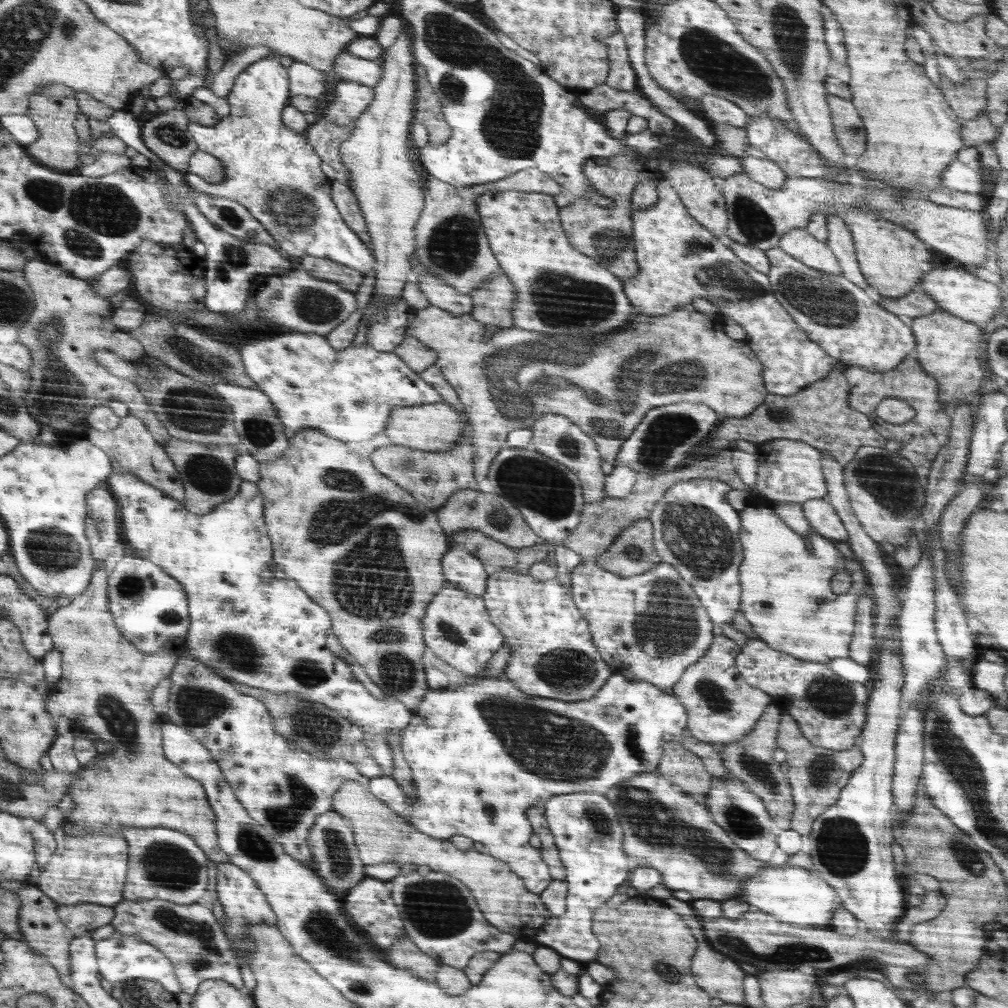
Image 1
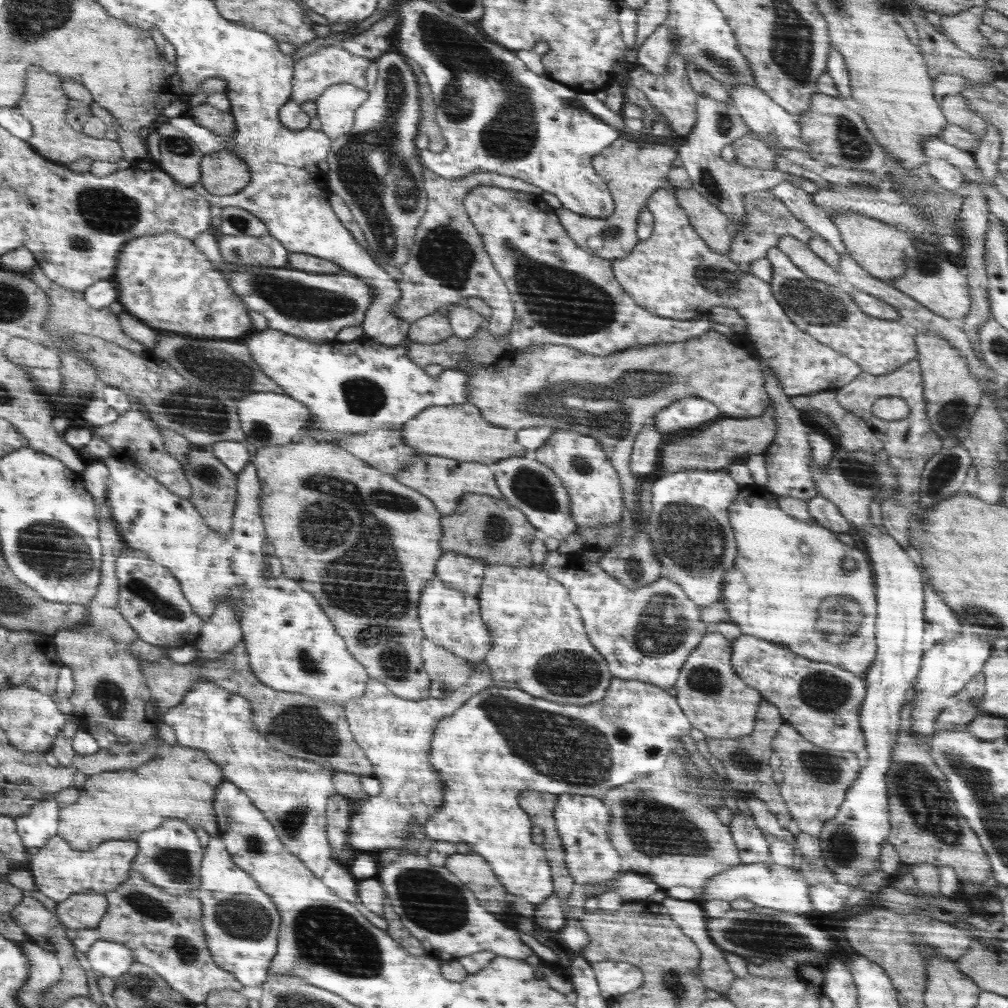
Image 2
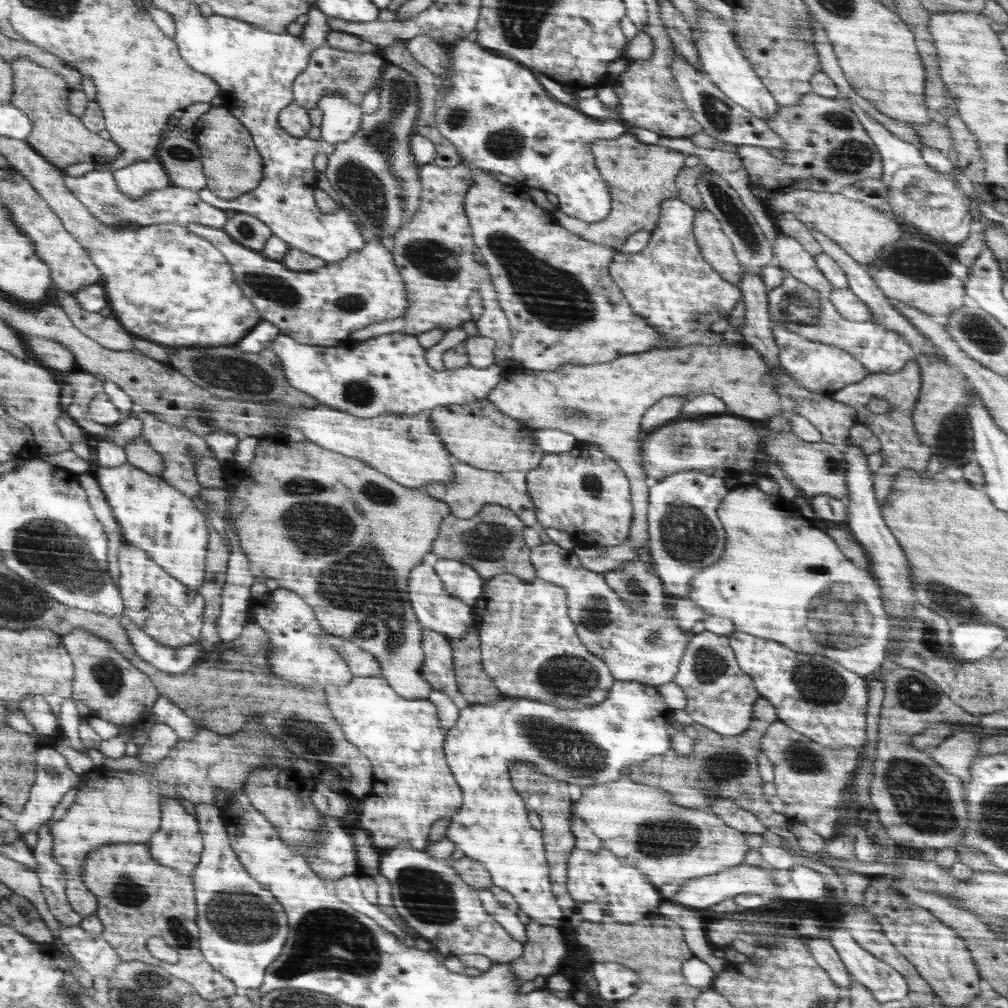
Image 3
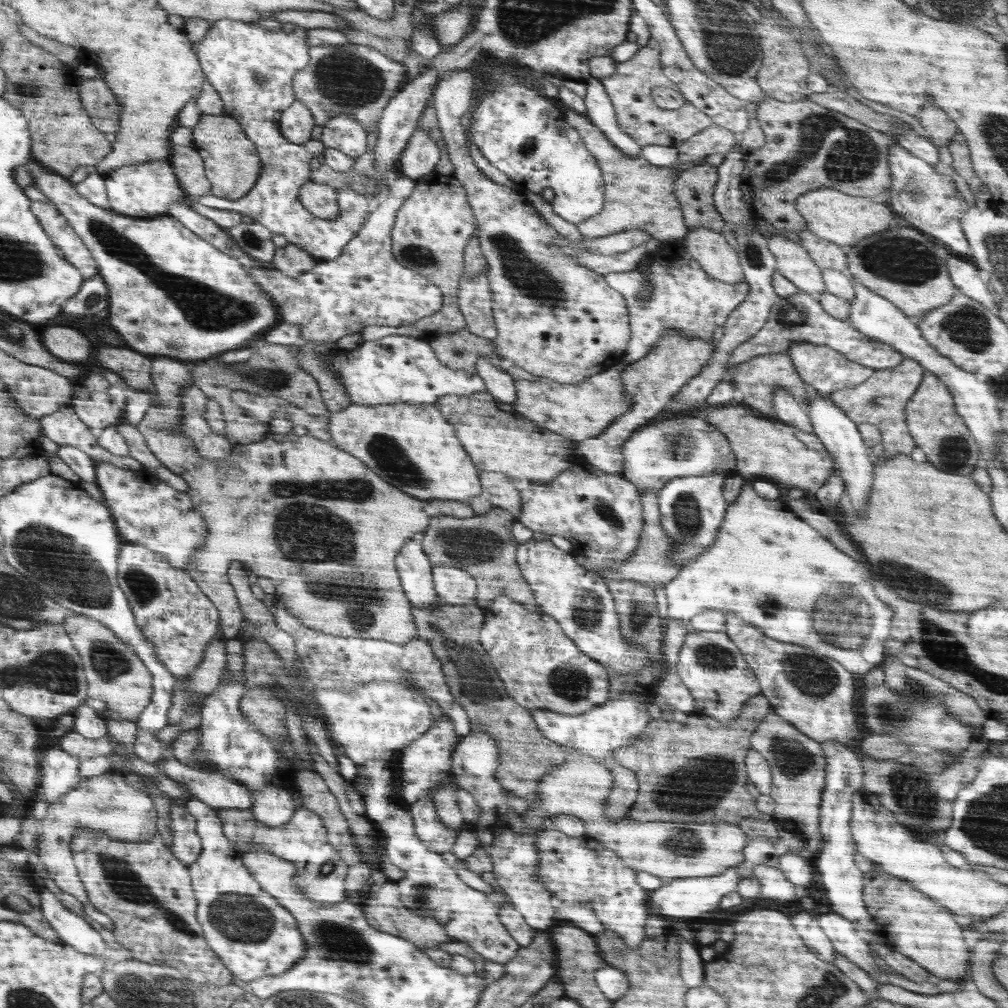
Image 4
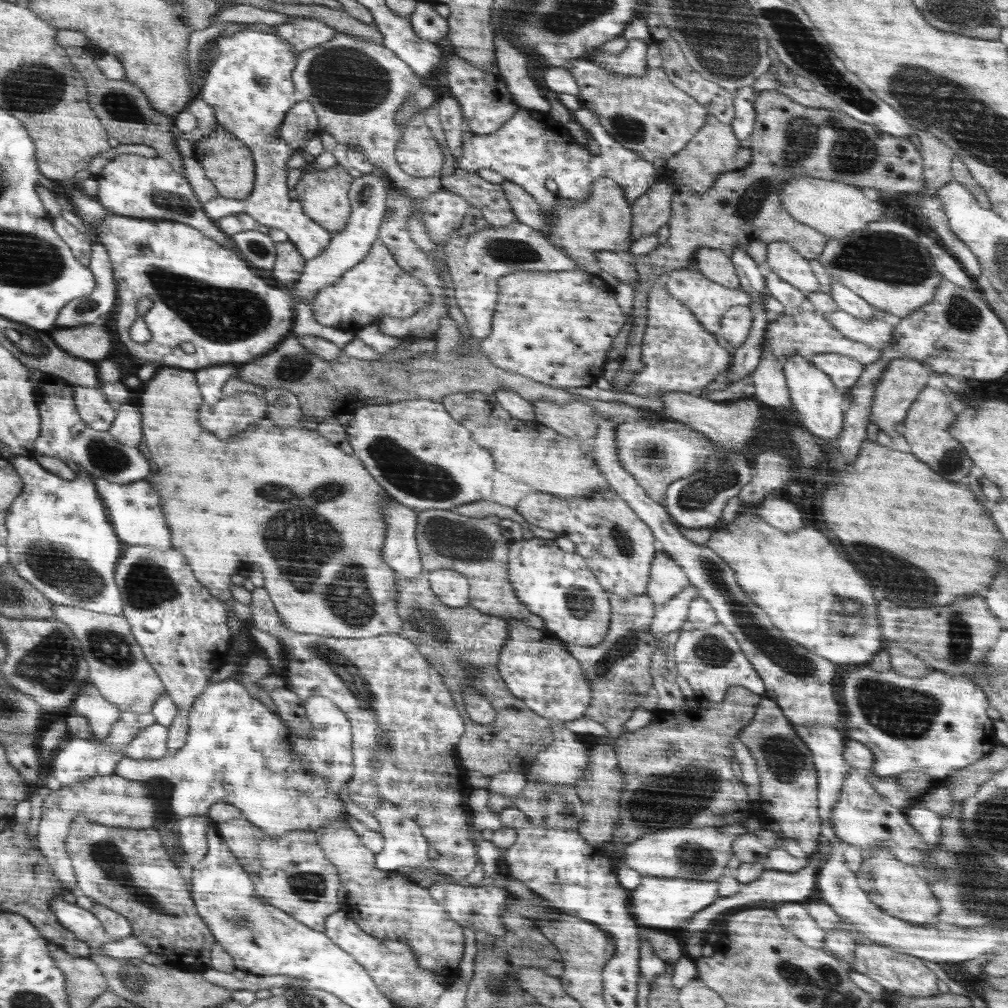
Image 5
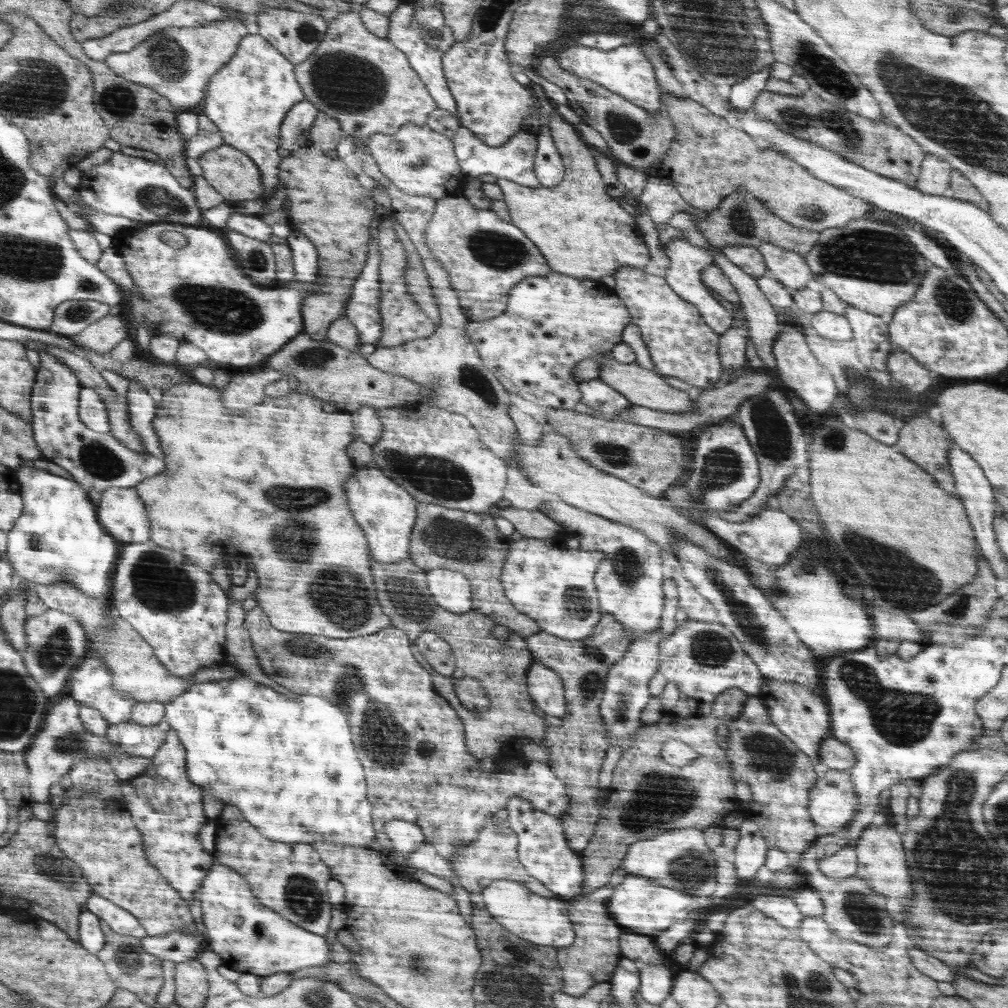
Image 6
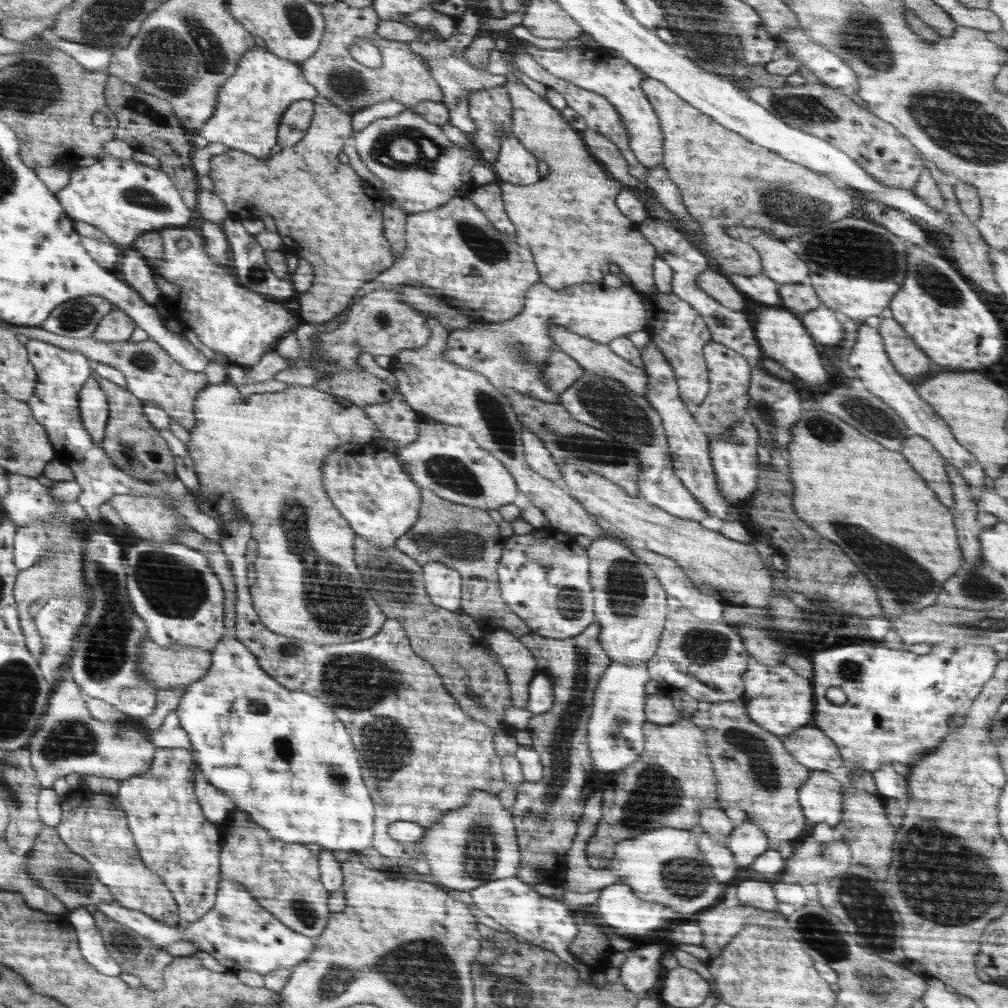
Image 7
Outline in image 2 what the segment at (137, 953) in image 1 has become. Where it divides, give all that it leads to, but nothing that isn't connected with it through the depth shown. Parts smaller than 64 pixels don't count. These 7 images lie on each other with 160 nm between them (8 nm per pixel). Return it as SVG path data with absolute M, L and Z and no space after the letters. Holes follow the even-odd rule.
M102 939L94 942L85 955L90 962L90 968L98 970L98 975L104 974L110 978L124 974L128 966L132 966L134 959L136 960L133 949L125 944Z

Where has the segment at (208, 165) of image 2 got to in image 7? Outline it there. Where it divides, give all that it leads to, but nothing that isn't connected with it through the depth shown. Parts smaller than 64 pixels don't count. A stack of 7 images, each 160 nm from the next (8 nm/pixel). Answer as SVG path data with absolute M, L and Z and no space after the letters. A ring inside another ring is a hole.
M317 95L314 104L316 114L313 115L305 138L296 146L278 150L266 160L252 156L248 152L230 149L228 152L212 156L208 178L214 184L213 193L224 201L233 217L240 221L258 220L260 212L270 214L276 222L278 228L276 232L288 246L292 246L288 250L302 254L309 263L312 262L314 269L312 286L310 290L297 296L297 302L302 322L320 324L332 321L337 314L346 310L356 292L366 282L374 280L380 272L392 267L395 258L390 243L385 238L383 206L386 202L380 190L362 180L355 169L338 159L338 154L348 146L347 141L353 132L353 114L333 104L328 97Z

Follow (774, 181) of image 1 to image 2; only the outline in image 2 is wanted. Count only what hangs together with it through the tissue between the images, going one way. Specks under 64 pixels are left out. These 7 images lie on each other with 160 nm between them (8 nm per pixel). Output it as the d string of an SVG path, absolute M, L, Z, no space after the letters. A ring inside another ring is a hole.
M787 181L778 183L772 191L788 206L789 211L798 217L798 220L809 225L814 235L823 236L839 256L848 255L837 226L824 210L813 203L808 193Z

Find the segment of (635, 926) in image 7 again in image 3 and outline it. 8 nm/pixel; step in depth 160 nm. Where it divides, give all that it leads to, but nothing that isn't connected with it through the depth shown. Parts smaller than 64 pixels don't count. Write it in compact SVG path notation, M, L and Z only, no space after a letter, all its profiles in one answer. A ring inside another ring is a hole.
M744 863L735 868L728 868L726 872L720 872L716 876L691 879L680 888L672 902L702 910L732 896L744 895L746 892L764 894L772 888L776 888L776 884L768 872Z

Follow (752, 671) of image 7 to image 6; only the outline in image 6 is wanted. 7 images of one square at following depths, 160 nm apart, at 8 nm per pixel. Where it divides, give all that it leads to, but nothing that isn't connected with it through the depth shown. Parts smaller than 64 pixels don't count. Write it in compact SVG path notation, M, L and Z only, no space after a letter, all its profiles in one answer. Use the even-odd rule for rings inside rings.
M768 677L764 678L764 685L756 696L765 701L769 709L769 717L778 730L794 741L797 747L809 756L814 765L818 764L821 758L820 743L831 736L829 708L823 696L814 694L813 690L809 690L807 686L800 686L795 682L776 682Z

